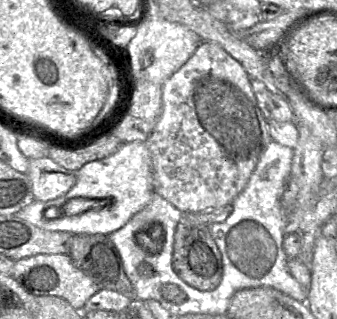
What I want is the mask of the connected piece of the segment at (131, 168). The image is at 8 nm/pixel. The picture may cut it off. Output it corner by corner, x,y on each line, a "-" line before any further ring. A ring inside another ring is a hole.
133,141
123,143
107,157
84,164
76,171
76,182
65,195
49,201
34,199
17,212
17,216
45,230
109,235
142,210
153,192
151,155
146,141
-
76,198
95,200
92,205
98,210
71,214
72,200

